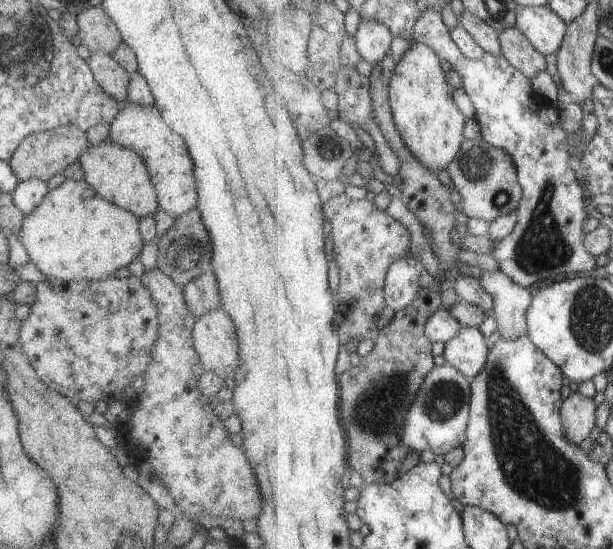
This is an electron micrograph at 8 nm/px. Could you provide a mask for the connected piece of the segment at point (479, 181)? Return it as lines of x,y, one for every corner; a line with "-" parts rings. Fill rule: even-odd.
481,135
462,144
458,157
447,171
454,185
452,190
455,196
462,200
462,212
469,218
483,219
491,224
500,216
517,209
524,197
512,156
486,143

